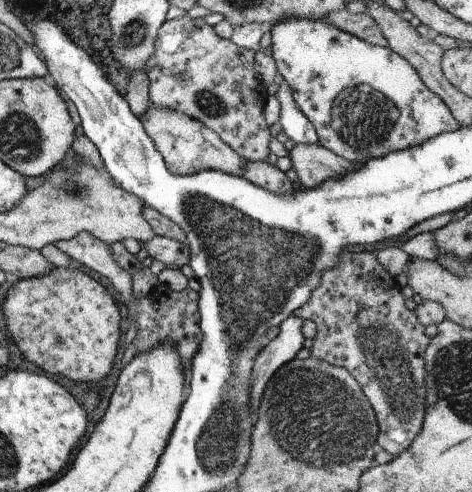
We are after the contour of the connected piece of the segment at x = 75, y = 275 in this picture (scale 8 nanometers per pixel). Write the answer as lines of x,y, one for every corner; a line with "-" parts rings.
57,266
44,276
16,280
2,304
6,328
22,356
46,372
78,380
102,380
114,366
123,330
118,304
96,280
79,269

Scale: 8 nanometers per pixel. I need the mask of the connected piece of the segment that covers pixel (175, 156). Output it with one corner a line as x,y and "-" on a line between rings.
148,104
146,114
140,116
146,134
152,139
157,151
163,156
167,168
172,174
196,174
200,170
220,170
226,174
242,175
245,158
226,144
217,132
202,122
186,116
176,110
156,108

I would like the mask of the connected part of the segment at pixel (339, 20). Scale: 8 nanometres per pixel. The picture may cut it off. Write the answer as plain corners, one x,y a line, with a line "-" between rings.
347,8
340,12
330,12
325,18
328,24
357,36
374,46
388,47
388,41
383,35
378,23
368,13
352,14

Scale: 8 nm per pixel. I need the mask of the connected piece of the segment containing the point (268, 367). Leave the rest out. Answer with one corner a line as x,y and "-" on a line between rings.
290,316
280,324
280,332
268,346
264,346
252,366
250,374
250,410
258,408
266,384
278,368
296,359
296,354
304,346
302,326
304,319

